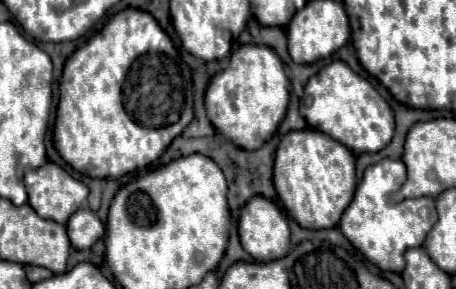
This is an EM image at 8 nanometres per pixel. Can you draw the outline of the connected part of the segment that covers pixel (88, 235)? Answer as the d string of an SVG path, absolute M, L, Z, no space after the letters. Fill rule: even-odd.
M80 208L66 222L66 230L72 246L78 250L84 250L84 248L90 248L104 234L104 224L90 208Z

